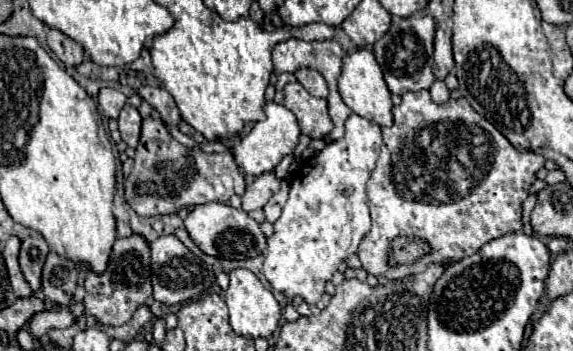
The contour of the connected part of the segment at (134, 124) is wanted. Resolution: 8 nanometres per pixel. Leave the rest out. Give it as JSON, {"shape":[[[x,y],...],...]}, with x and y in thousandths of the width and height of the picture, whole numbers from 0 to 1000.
{"shape":[[[220,299],[206,333],[206,362],[209,362],[209,385],[213,385],[213,402],[223,413],[223,419],[237,419],[241,413],[241,396],[244,396],[244,356],[248,356],[248,339],[241,328],[241,311]]]}

